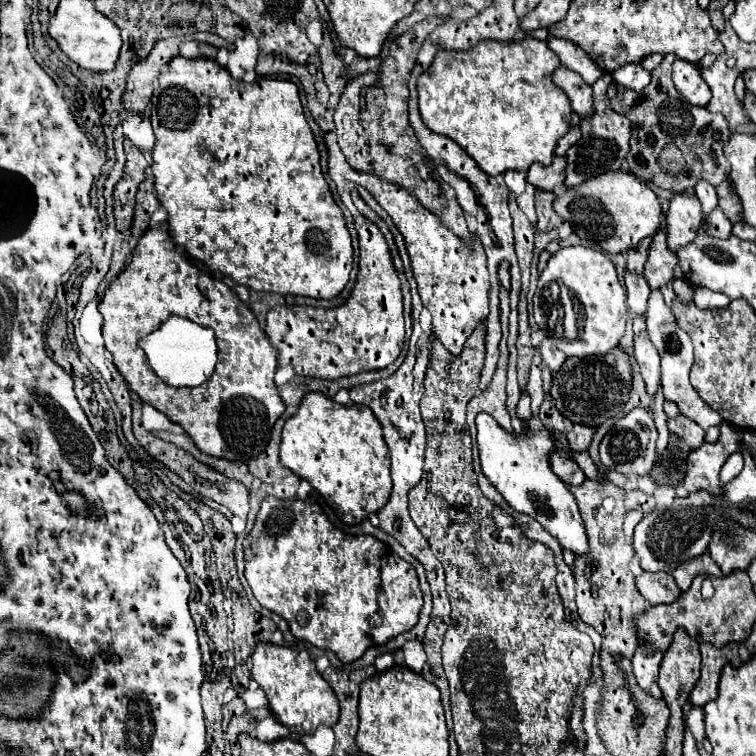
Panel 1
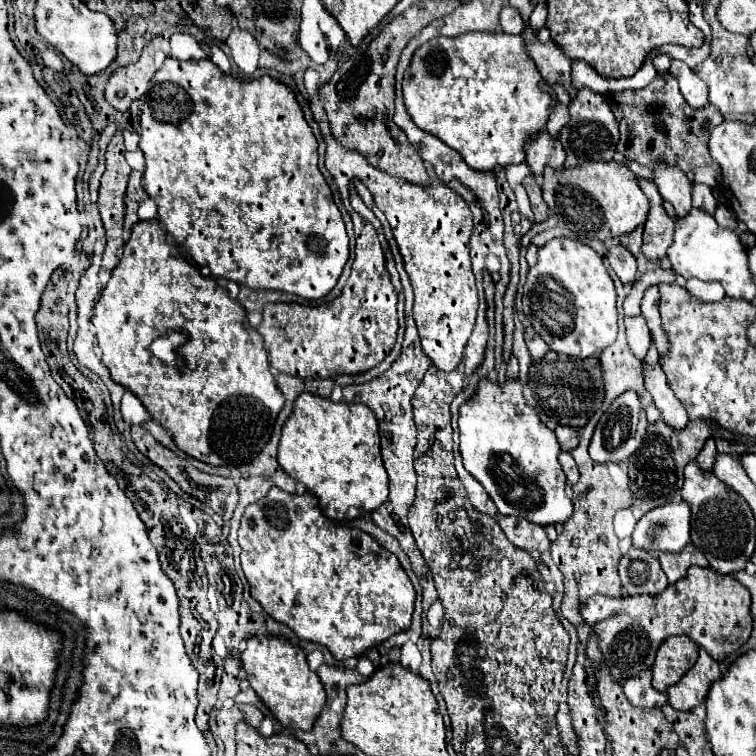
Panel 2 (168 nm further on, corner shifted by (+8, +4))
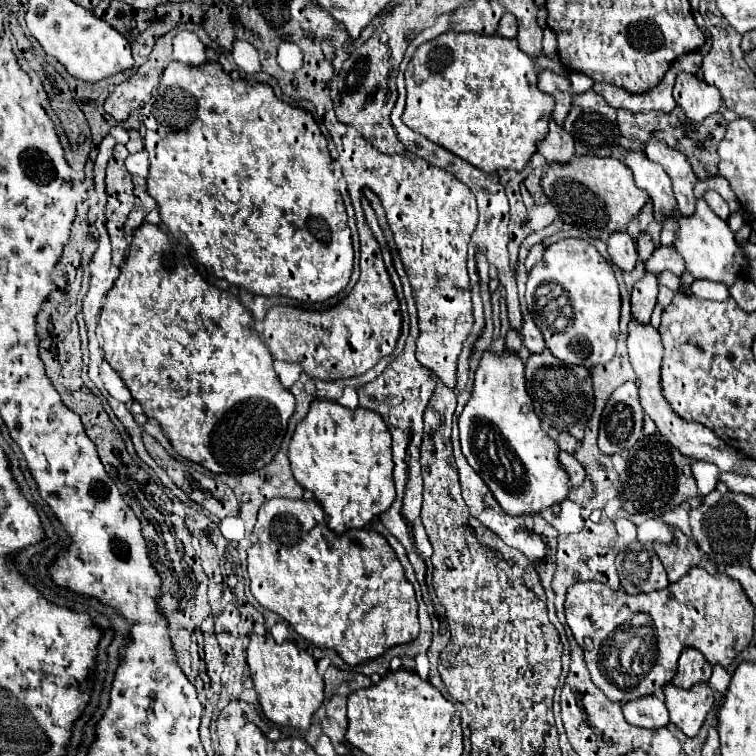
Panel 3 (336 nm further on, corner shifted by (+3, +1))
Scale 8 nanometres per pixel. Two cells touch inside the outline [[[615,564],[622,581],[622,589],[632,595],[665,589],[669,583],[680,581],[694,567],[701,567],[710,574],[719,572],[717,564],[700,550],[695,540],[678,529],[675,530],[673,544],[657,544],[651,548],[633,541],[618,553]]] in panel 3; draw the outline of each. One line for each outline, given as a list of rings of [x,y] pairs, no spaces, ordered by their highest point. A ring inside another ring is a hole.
[[[678,529],[673,544],[657,544],[653,548],[664,565],[669,583],[680,581],[694,567],[701,567],[710,574],[719,572],[717,564],[700,550],[695,540]]]
[[[633,541],[616,556],[622,589],[628,594],[652,593],[668,587],[668,574],[654,548]]]

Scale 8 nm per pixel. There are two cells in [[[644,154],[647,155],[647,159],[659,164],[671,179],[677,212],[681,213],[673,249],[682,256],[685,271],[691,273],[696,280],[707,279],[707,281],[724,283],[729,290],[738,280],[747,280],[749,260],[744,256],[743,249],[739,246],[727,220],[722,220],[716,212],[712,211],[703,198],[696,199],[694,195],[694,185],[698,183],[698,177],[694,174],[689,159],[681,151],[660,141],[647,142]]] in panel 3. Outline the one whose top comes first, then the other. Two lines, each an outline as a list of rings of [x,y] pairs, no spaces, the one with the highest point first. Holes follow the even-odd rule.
[[[660,141],[647,142],[644,154],[647,155],[647,159],[659,164],[670,177],[677,212],[683,217],[693,215],[697,203],[694,185],[698,183],[698,177],[694,174],[689,159],[681,151]]]
[[[703,198],[697,199],[696,210],[688,217],[681,216],[675,233],[673,249],[682,256],[685,271],[691,273],[696,280],[707,279],[716,283],[724,283],[730,290],[738,280],[747,280],[749,276],[749,260],[739,246],[734,232],[727,220],[722,220],[712,211]]]

